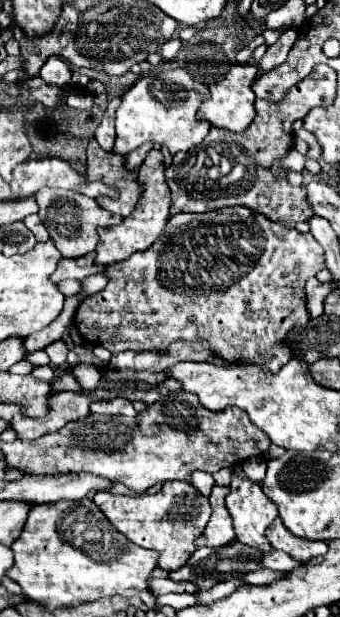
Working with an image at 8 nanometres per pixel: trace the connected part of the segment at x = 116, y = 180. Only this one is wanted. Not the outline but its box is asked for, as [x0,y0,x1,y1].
[86,138,142,218]

